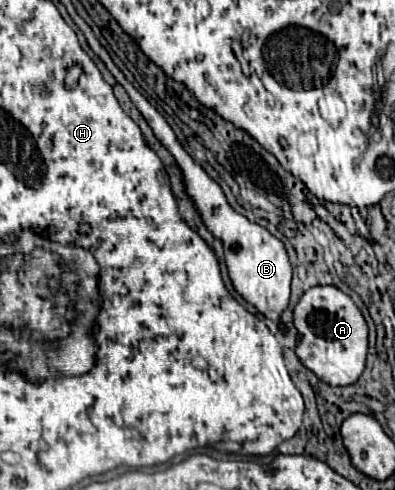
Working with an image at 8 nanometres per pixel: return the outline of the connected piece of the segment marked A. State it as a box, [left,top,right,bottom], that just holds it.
[293,286,367,386]

